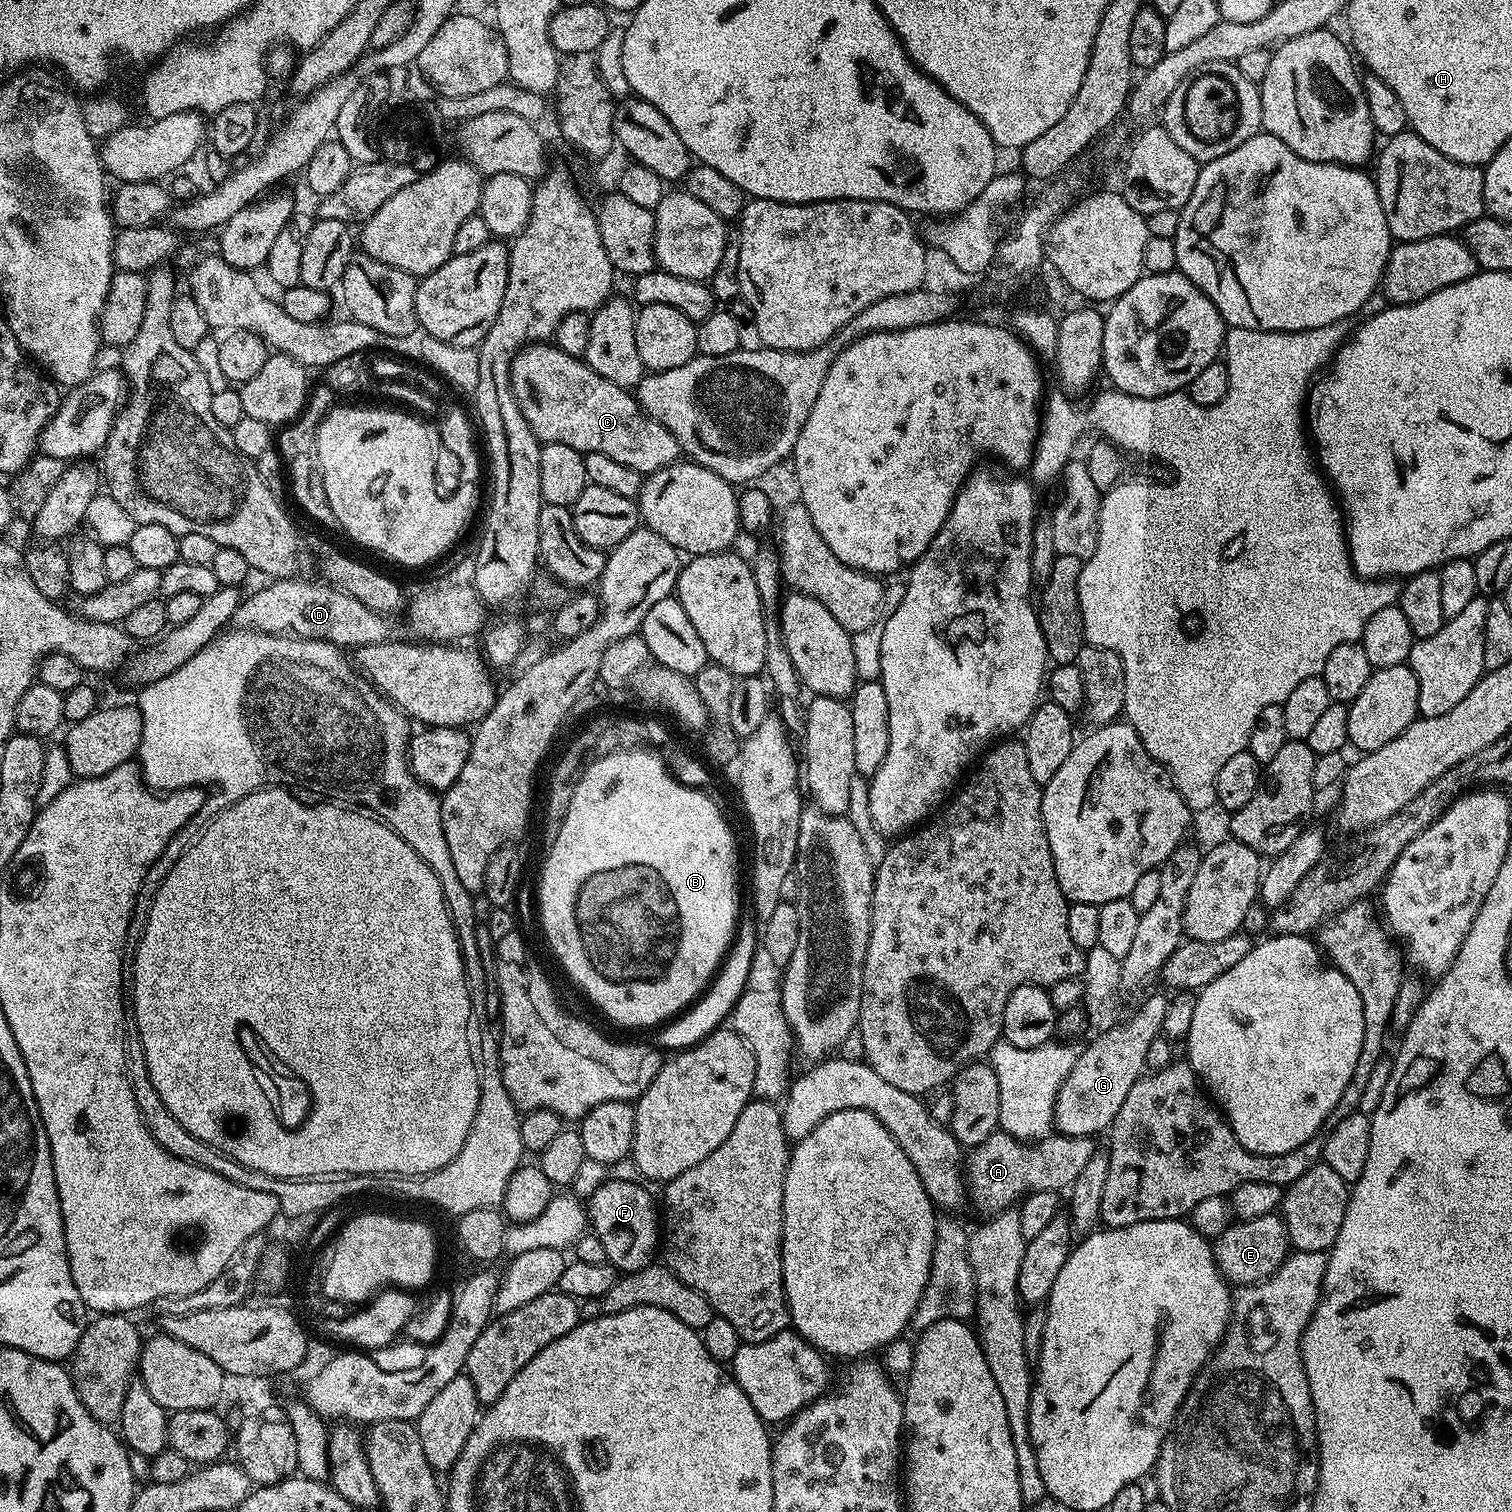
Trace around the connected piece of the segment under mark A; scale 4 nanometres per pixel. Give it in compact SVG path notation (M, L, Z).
M997 1130L986 1138L978 1147L971 1149L969 1158L966 1160L966 1180L970 1187L970 1194L976 1197L978 1203L984 1208L989 1208L989 1213L1003 1212L1004 1209L1013 1207L1021 1194L1029 1192L1055 1192L1059 1193L1060 1188L1067 1189L1082 1174L1086 1162L1098 1150L1097 1141L1090 1136L1062 1136L1053 1134L1039 1142L1025 1142L1016 1140L1003 1130Z

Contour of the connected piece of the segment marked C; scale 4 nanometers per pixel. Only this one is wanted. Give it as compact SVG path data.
M551 343L530 344L516 353L512 360L512 392L536 439L544 444L562 442L585 454L601 452L606 458L614 458L614 462L622 462L622 466L630 466L630 470L641 474L656 472L681 459L680 443L674 434L648 415L631 391L614 386L614 382L599 376L580 356L566 354Z

